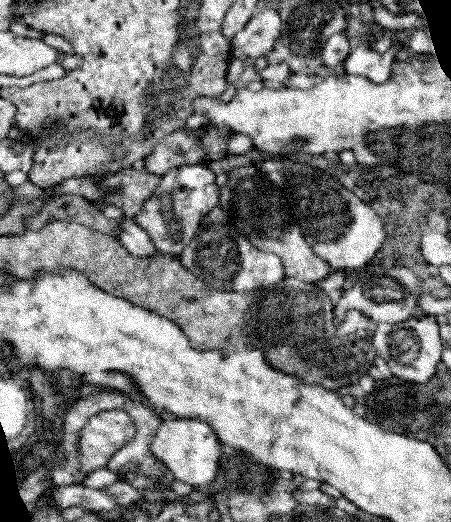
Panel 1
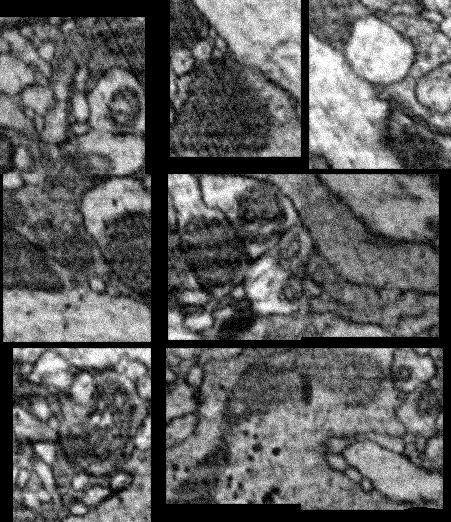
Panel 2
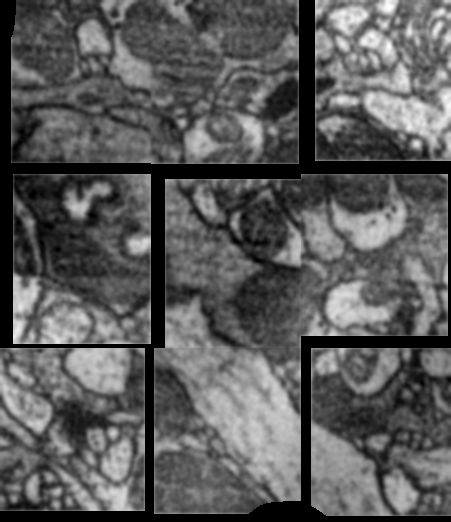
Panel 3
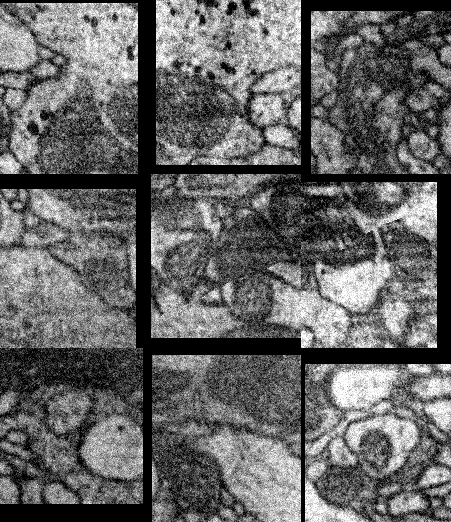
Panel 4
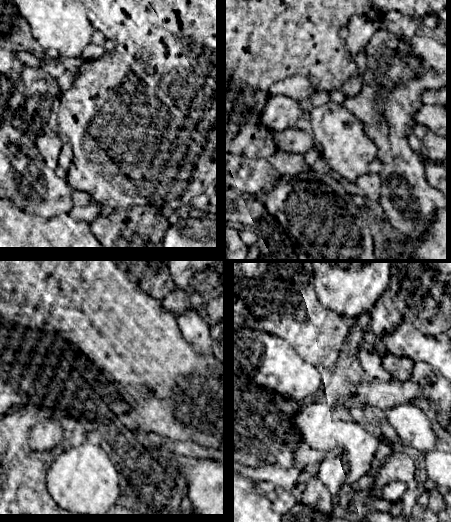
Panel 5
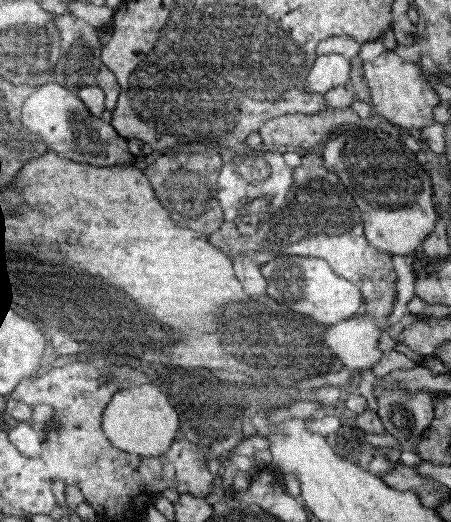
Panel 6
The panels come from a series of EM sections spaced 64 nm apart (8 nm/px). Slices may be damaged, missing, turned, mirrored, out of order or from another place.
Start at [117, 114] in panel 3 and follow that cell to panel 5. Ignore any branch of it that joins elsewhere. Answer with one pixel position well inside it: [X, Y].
[133, 238]

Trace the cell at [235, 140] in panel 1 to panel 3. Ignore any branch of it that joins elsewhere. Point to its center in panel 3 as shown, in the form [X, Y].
[344, 101]

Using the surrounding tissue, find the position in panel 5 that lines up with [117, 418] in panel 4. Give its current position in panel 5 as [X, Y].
[94, 448]

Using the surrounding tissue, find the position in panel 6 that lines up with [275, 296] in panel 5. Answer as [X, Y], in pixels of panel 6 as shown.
[312, 215]

